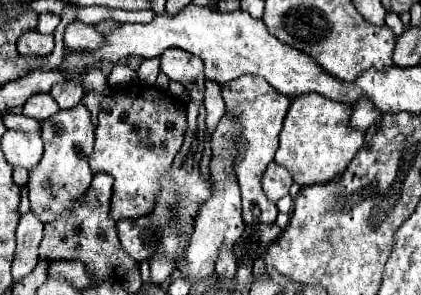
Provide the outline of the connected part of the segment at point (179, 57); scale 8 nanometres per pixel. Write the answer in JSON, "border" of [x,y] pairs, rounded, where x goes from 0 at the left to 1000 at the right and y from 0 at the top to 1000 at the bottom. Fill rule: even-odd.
{"border":[[[399,166],[380,193],[380,234],[394,247],[409,275],[432,281],[451,308],[451,349],[447,349],[447,437],[437,454],[437,475],[428,512],[411,546],[416,569],[435,556],[437,536],[454,495],[461,437],[466,437],[466,397],[470,369],[485,342],[485,220],[466,186],[451,186],[432,166]]]}

